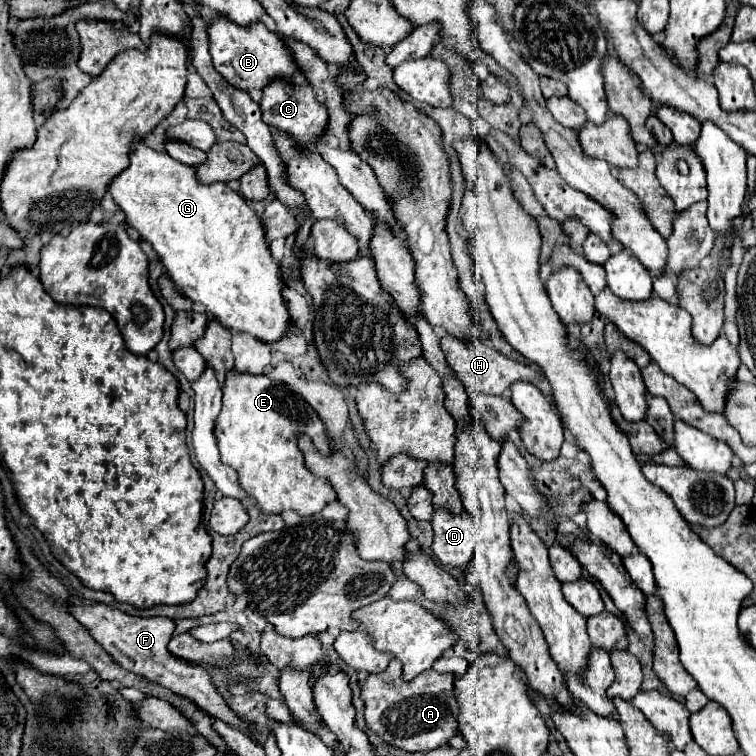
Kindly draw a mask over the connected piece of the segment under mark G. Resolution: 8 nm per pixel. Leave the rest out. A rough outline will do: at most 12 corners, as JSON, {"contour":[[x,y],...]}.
{"contour":[[132,141],[108,193],[178,291],[288,331],[258,215],[184,141]]}

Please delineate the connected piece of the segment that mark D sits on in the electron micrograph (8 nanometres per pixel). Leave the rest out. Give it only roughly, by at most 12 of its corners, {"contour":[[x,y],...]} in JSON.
{"contour":[[470,513],[432,517],[432,553],[444,567],[468,571],[478,521]]}

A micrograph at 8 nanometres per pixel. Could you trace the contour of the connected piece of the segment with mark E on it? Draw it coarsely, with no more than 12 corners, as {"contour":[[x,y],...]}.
{"contour":[[232,371],[214,429],[220,457],[264,513],[336,501],[308,471],[330,453],[300,393]]}

